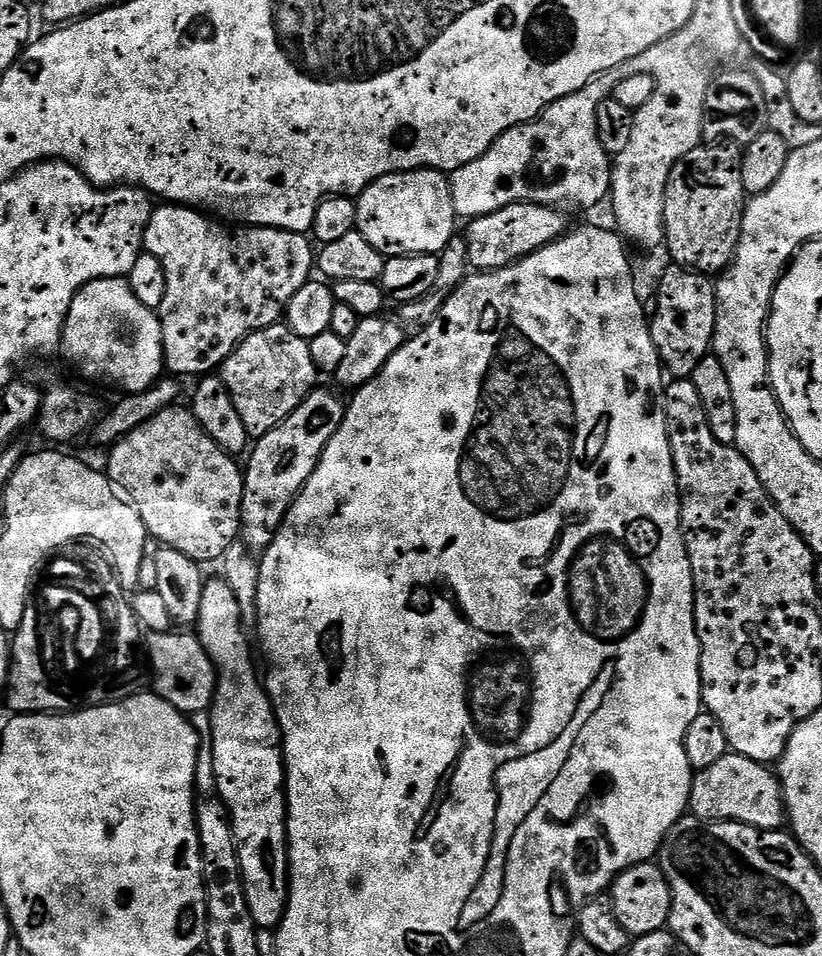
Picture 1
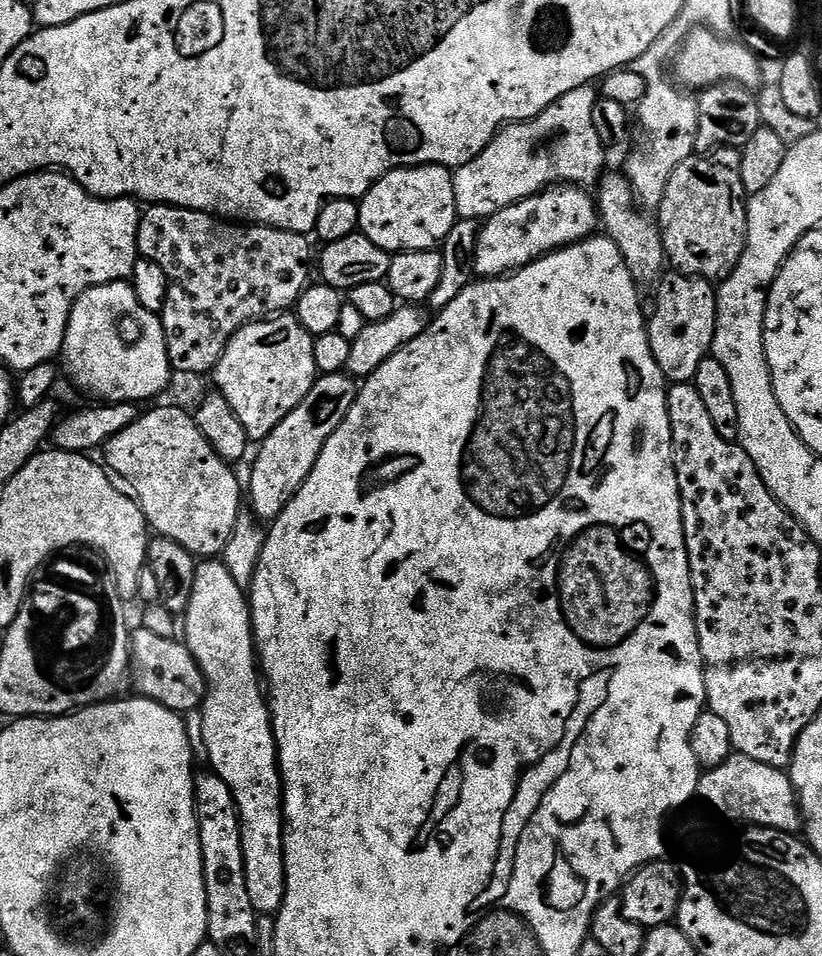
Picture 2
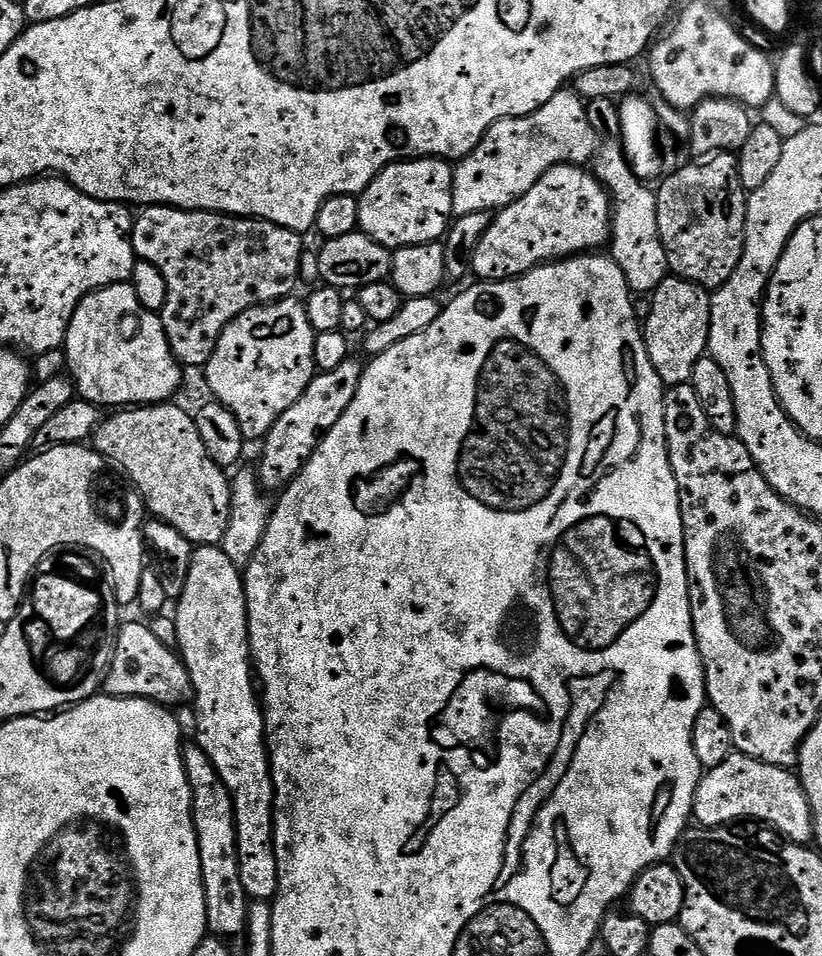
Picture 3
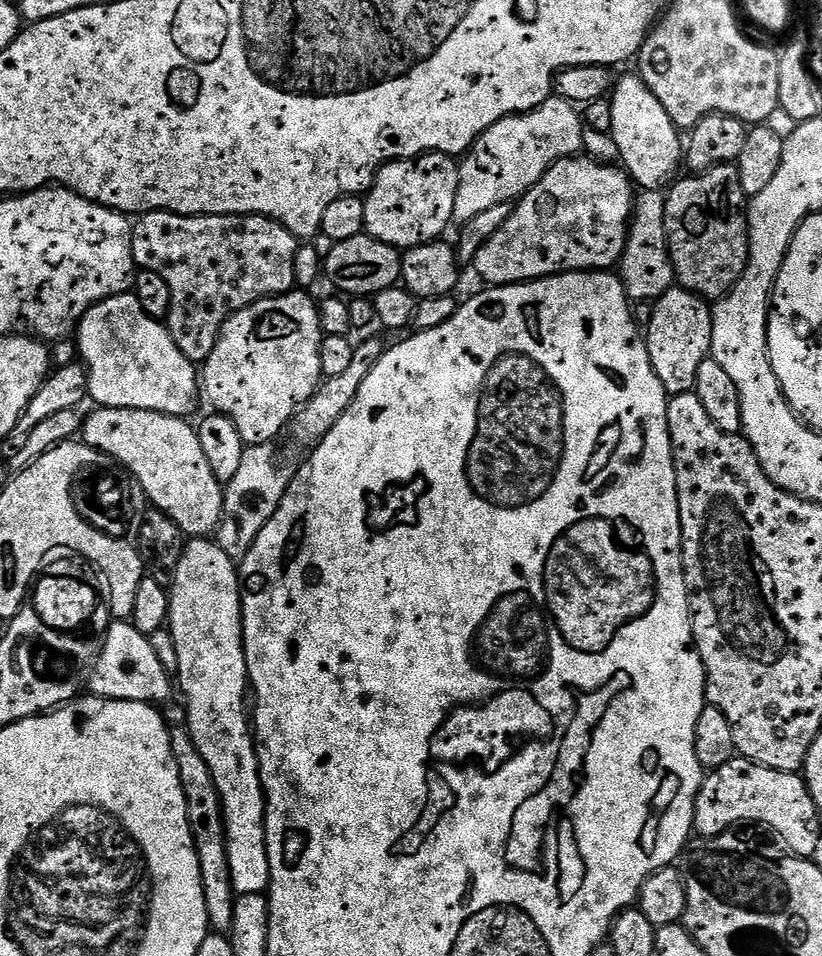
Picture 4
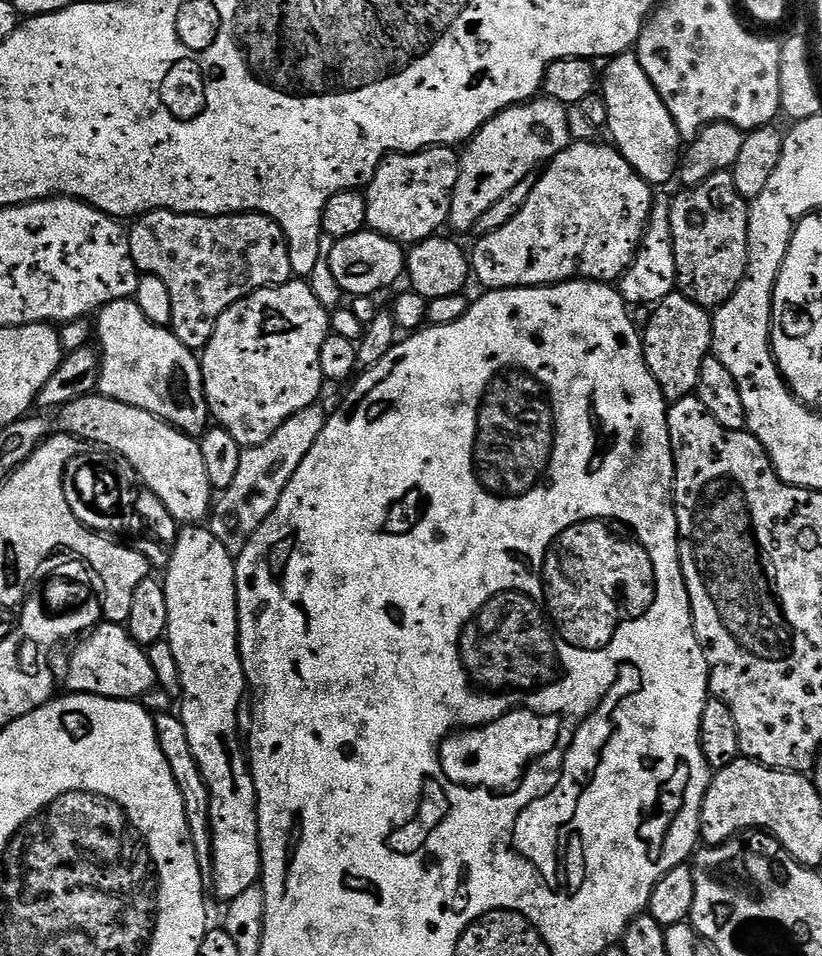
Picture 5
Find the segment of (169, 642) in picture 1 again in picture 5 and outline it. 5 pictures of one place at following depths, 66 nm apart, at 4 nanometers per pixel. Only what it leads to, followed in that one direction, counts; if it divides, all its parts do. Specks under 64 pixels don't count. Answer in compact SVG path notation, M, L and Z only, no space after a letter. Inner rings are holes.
M101 623L95 630L89 631L80 642L73 650L72 661L68 664L69 693L105 696L111 700L136 700L144 698L140 696L157 687L154 666L145 645L134 642L125 625Z

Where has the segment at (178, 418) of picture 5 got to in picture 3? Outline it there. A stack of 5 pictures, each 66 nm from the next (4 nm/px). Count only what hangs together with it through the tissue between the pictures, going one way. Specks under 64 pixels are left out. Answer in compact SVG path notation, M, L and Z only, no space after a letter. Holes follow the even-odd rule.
M131 283L111 284L92 292L77 306L74 318L62 345L67 371L78 393L79 399L94 405L116 404L112 406L151 406L171 401L180 388L181 365L172 355L166 330L157 313L146 310L138 302Z

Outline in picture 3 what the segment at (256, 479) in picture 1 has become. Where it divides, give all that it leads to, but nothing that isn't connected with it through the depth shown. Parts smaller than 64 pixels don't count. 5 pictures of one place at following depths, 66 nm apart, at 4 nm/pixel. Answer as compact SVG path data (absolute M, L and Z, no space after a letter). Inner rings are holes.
M356 358L342 362L342 366L335 370L313 376L302 398L298 398L298 402L294 402L294 406L290 406L290 410L286 410L286 414L282 414L278 422L274 422L274 426L262 441L264 453L260 456L258 479L265 489L283 490L299 472L304 471L305 464L316 452L316 447L320 445L324 435L336 425L342 414L346 414L346 406L354 402L354 394L358 394L358 386L363 376L364 368Z

